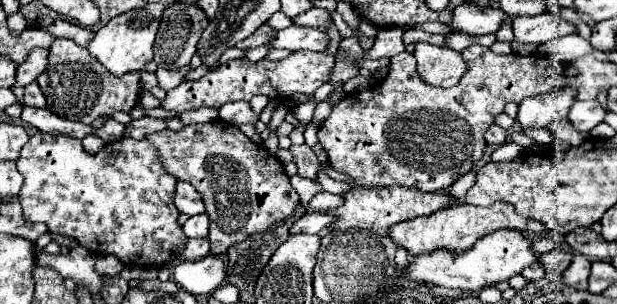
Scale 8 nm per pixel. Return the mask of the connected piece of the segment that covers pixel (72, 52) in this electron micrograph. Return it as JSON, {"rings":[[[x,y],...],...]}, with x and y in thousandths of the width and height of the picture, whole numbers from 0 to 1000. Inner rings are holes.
{"rings":[[[89,125],[86,151],[79,158],[76,230],[60,257],[60,276],[76,322],[76,355],[86,375],[109,395],[128,395],[135,408],[147,408],[167,375],[180,382],[190,362],[209,368],[229,303],[225,237],[183,250],[157,197],[147,197],[141,158],[131,158],[118,132],[105,125]]]}

